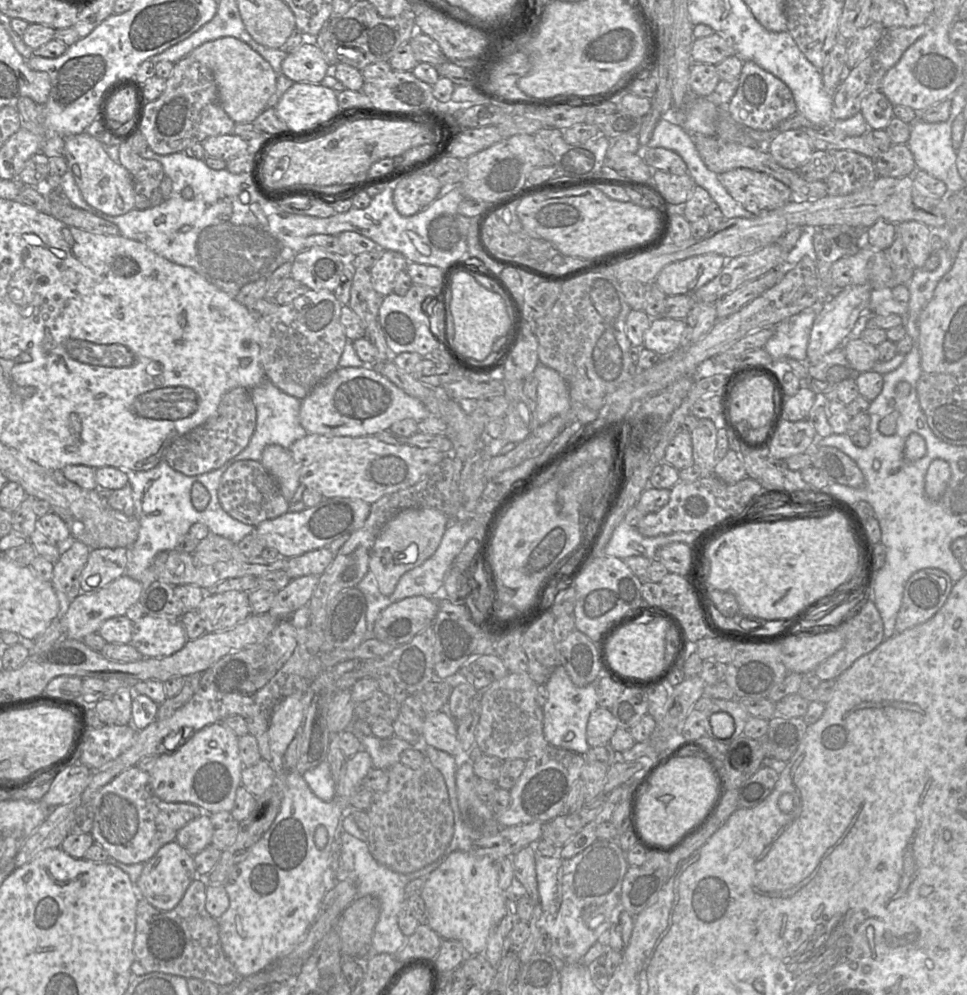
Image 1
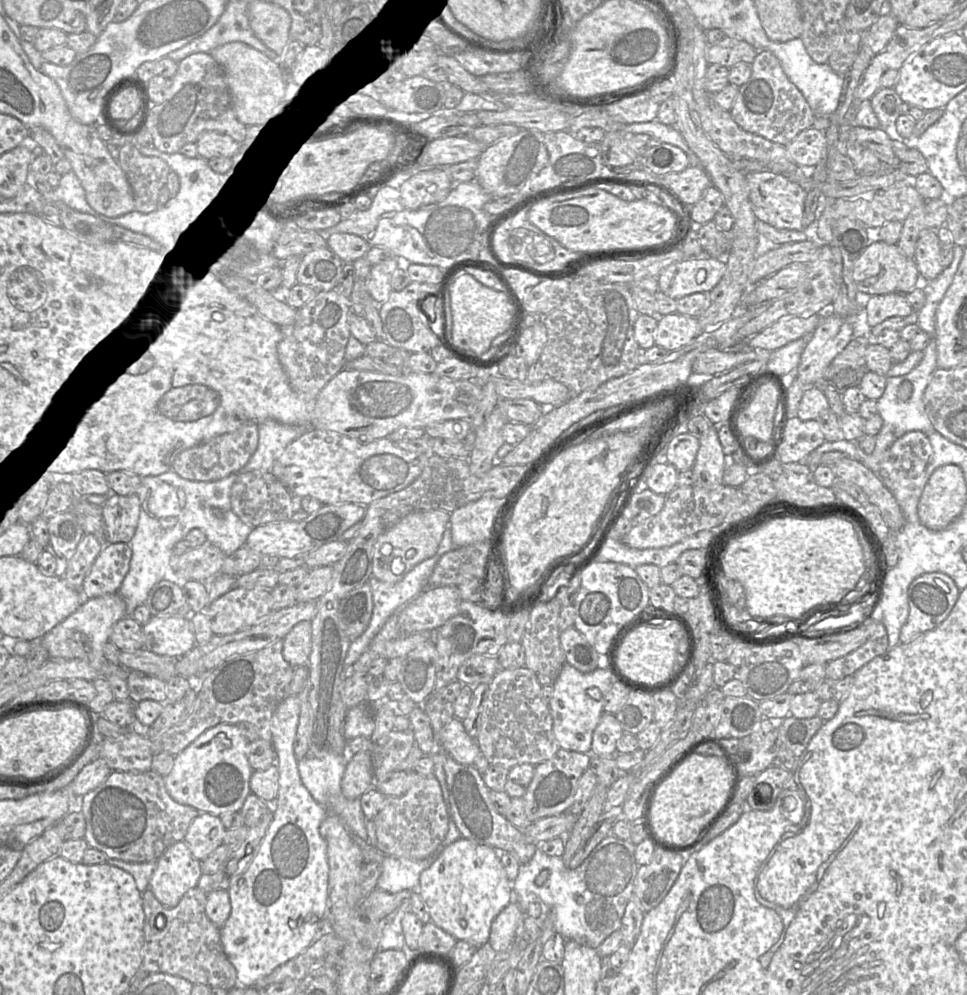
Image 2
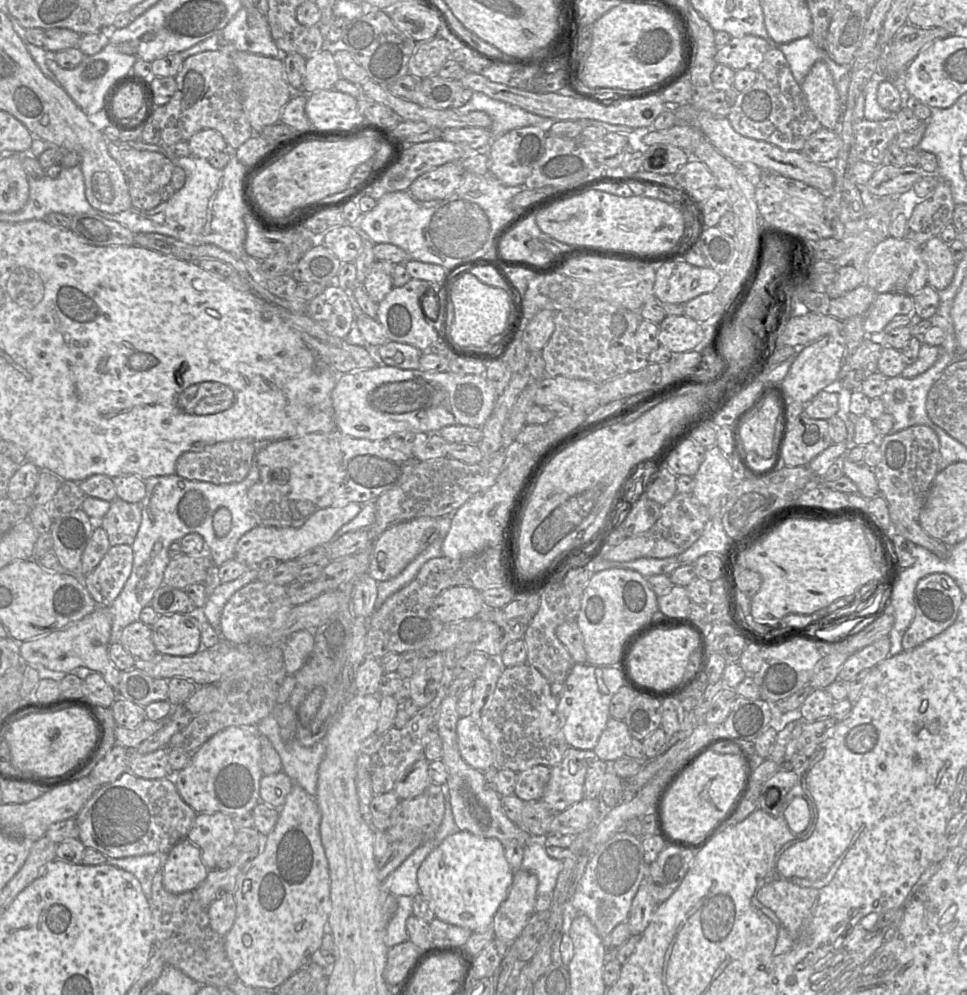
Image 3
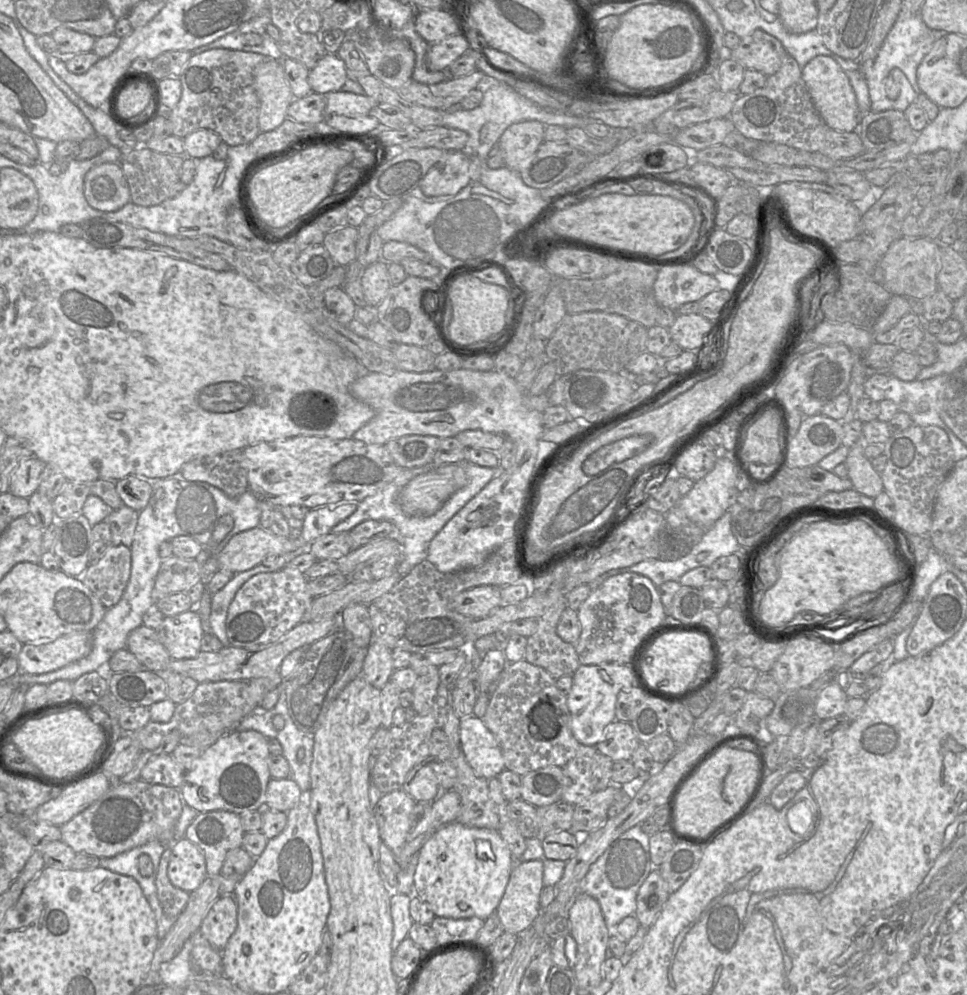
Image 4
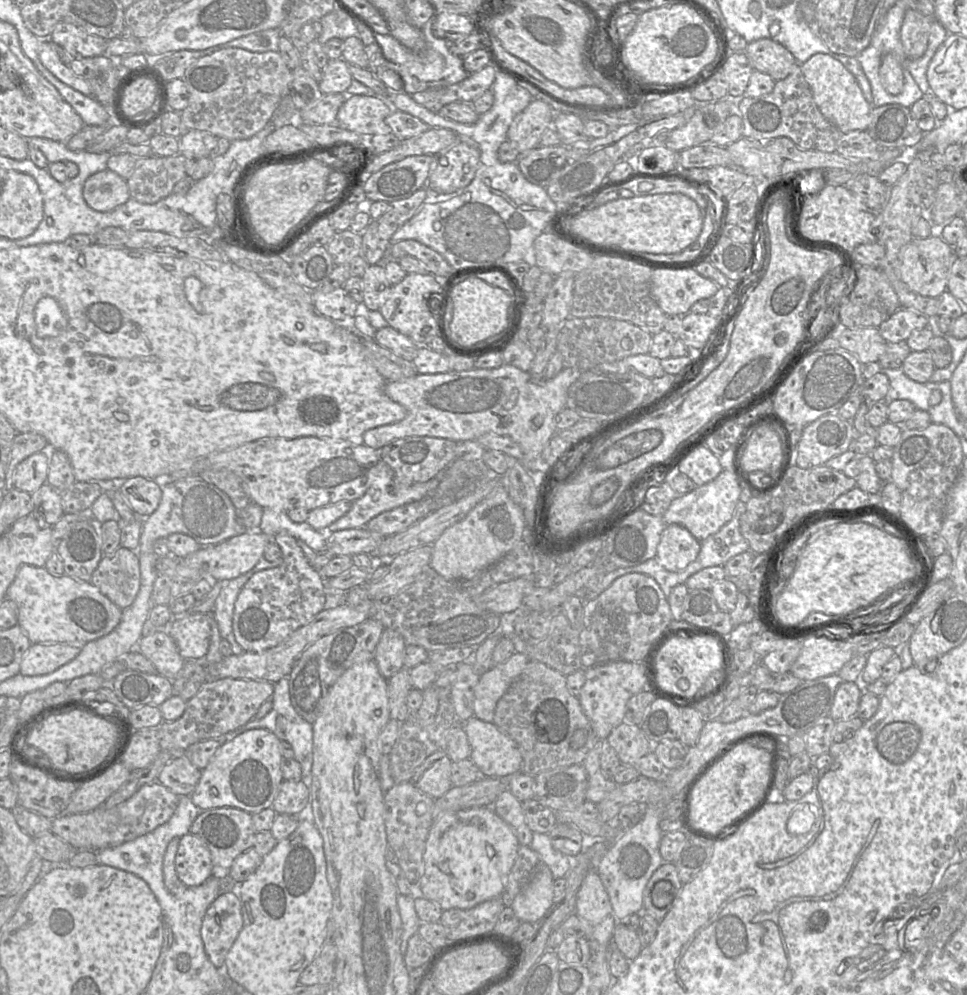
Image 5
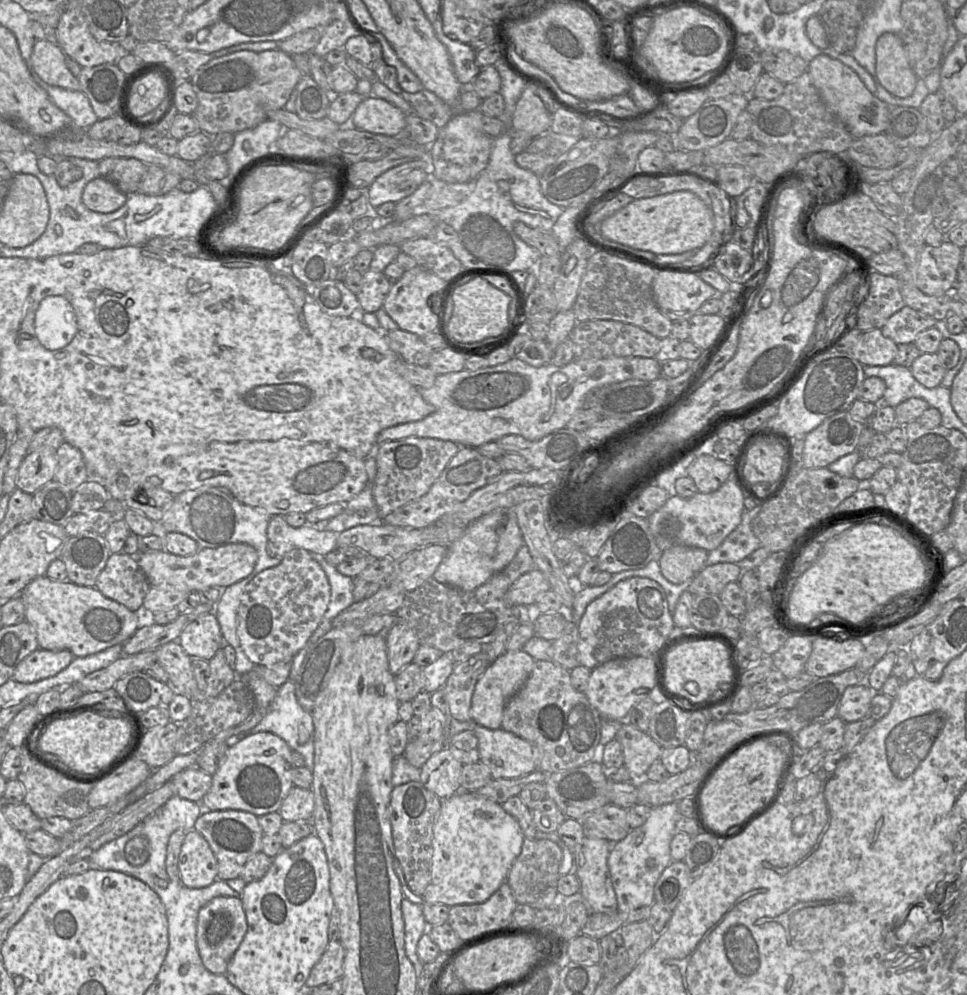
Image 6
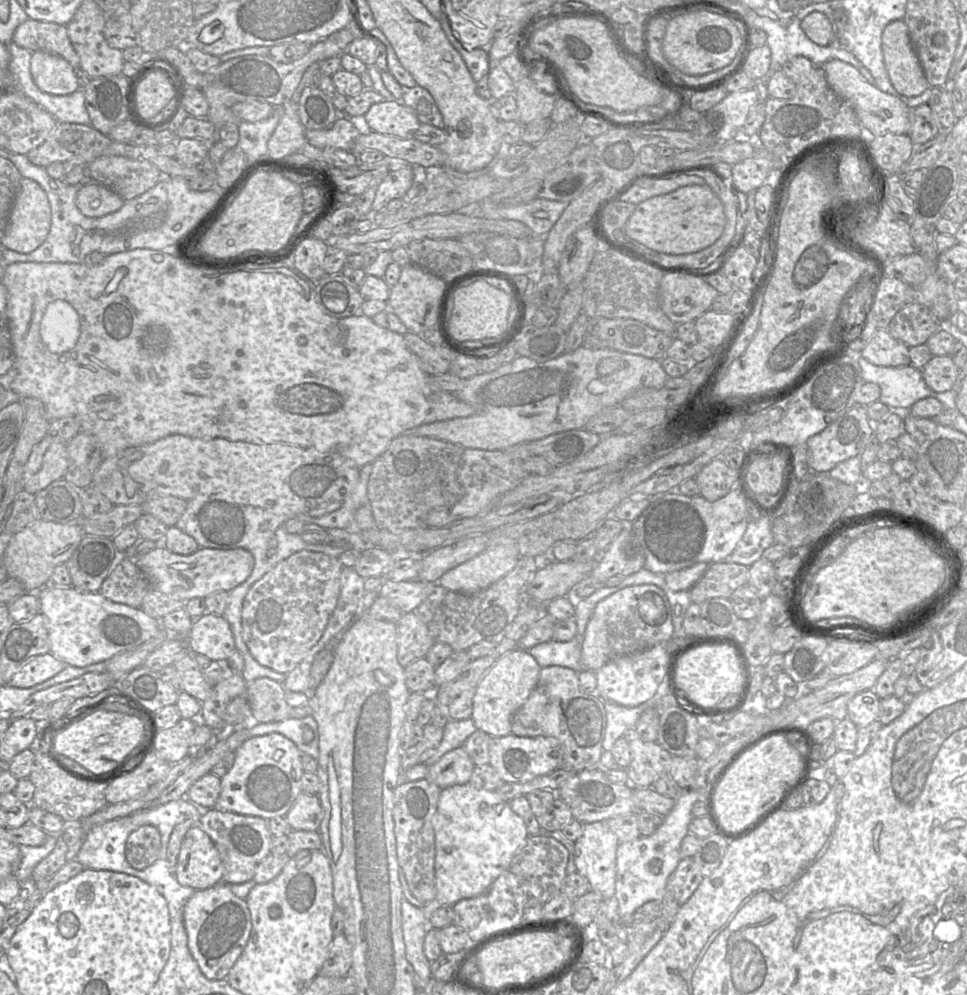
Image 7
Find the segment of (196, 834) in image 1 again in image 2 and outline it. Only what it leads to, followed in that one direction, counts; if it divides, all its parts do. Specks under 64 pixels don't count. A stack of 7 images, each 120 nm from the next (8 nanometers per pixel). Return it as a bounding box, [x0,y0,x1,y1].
[184,813,225,861]

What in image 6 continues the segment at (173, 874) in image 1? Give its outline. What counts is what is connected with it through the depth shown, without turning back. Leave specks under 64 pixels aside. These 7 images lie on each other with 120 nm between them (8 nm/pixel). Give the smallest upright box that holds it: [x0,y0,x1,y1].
[178,829,217,888]

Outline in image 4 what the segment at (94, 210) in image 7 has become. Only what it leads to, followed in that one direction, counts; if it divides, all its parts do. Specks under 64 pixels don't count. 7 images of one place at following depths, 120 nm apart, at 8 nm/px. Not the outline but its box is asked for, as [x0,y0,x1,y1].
[84,163,131,211]

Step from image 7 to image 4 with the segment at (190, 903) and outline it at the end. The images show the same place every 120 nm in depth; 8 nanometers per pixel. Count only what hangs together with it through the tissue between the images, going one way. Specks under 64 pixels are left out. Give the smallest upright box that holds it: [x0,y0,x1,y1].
[199,895,238,950]

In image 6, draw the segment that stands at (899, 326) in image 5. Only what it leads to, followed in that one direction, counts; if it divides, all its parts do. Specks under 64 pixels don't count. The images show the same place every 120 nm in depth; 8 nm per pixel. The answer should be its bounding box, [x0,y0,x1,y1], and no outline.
[881,305,936,343]

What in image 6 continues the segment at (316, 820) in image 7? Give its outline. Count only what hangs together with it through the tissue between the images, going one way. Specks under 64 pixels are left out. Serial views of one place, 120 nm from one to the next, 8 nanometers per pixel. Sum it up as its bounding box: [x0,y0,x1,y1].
[279,786,315,822]

